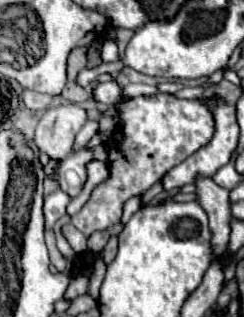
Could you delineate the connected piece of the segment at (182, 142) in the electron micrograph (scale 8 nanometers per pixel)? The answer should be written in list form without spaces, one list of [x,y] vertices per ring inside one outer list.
[[[115,81],[101,83],[95,89],[95,99],[105,105],[117,105],[121,115],[119,131],[123,137],[107,143],[109,179],[93,189],[85,207],[71,219],[71,223],[87,237],[93,231],[107,231],[109,227],[117,225],[127,199],[141,197],[147,189],[161,181],[171,167],[183,163],[195,151],[205,147],[215,133],[215,117],[209,101],[177,99],[175,95],[165,93],[125,97],[121,85]]]

